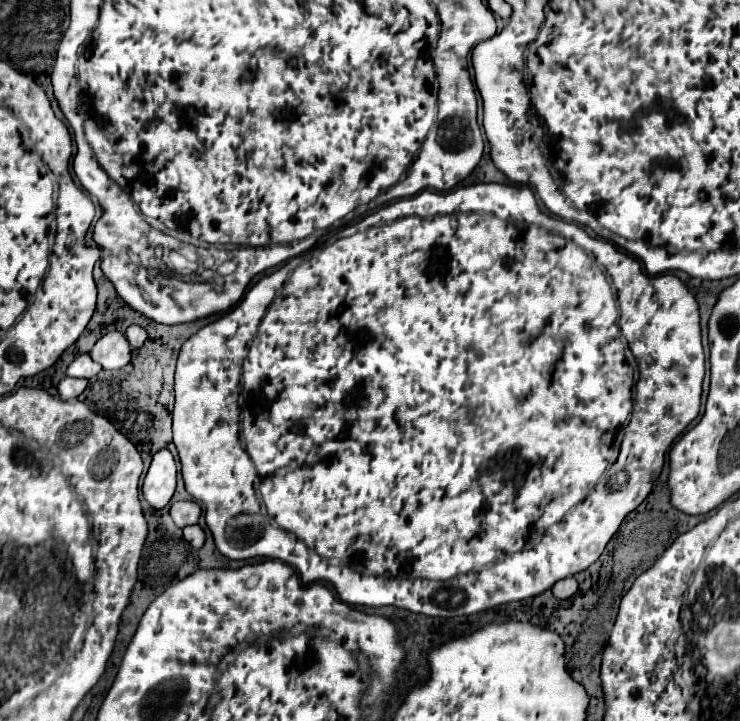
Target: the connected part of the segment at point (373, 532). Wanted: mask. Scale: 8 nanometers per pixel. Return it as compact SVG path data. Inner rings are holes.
M492 182L492 184L464 186L464 188L458 188L452 192L444 192L444 194L424 190L412 198L400 199L398 202L382 206L358 223L344 227L338 231L334 238L340 238L340 240L333 242L333 238L329 239L322 252L314 250L314 252L308 252L308 254L294 258L294 260L300 260L298 266L292 260L286 266L282 266L280 270L260 278L246 292L246 296L242 298L242 302L238 306L234 306L230 312L226 312L216 322L204 326L196 334L192 334L180 350L178 366L176 366L176 380L174 380L176 404L172 410L174 444L176 444L178 454L180 454L180 464L182 464L180 472L182 472L184 486L186 486L188 494L192 496L194 502L206 504L206 524L214 536L216 548L230 560L248 560L248 558L256 558L256 556L270 558L270 560L282 560L284 564L288 564L296 570L296 574L300 576L300 580L304 584L326 582L326 580L332 582L336 586L340 598L346 604L360 604L360 606L374 606L374 608L398 606L398 608L404 608L404 610L410 610L416 614L440 616L440 618L468 616L468 614L476 614L476 612L500 606L500 604L534 598L534 596L542 594L544 590L552 588L558 580L586 570L604 552L606 544L620 528L620 522L632 510L636 510L646 500L646 496L652 492L652 486L664 468L664 460L666 460L666 454L668 454L674 438L698 416L702 380L704 380L704 348L702 348L702 328L700 328L698 302L690 294L690 290L674 274L648 276L640 270L640 264L636 262L636 258L630 258L628 254L616 250L610 242L590 238L580 226L542 214L536 206L534 192L530 190L529 186L510 186L510 184L494 184ZM626 348L630 350L630 356L634 360L630 360L626 356ZM634 370L638 372L638 378L636 378ZM240 394L242 394L242 402L244 402L242 406L238 404Z

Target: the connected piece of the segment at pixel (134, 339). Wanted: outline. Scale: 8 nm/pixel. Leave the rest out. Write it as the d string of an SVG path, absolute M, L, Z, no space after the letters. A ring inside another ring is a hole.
M130 326L126 330L126 338L128 338L132 348L142 348L142 344L148 340L148 334L146 334L146 330L142 326Z

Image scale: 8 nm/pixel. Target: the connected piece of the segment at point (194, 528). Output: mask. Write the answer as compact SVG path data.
M192 524L184 528L184 538L186 542L190 542L194 548L202 548L204 544L204 530L200 528L200 524Z

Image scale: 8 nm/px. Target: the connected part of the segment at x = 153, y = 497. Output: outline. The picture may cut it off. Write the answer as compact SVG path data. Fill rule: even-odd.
M164 448L164 450L156 452L152 458L152 464L146 472L144 486L142 486L144 498L152 508L156 508L156 510L164 508L170 502L170 498L176 490L176 474L178 474L178 468L176 468L176 462L174 462L170 450Z

